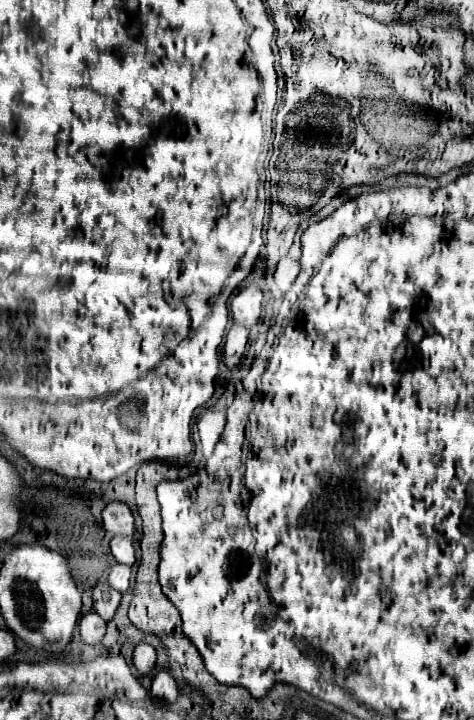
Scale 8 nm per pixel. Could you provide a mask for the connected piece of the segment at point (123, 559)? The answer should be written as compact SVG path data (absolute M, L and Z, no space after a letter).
M112 538L110 550L112 550L112 556L114 556L120 564L132 566L134 560L136 560L136 558L134 558L134 544L132 544L132 538Z

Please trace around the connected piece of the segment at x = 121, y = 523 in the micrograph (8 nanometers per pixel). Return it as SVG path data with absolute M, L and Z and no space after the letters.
M108 502L102 510L102 528L112 536L132 536L134 518L124 502Z

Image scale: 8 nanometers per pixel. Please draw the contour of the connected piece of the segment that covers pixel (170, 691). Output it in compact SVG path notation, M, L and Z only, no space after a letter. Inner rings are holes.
M166 670L156 672L152 680L152 696L164 698L166 702L174 702L178 698L178 684Z

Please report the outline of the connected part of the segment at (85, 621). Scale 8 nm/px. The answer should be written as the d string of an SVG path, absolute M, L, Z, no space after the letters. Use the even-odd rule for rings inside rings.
M86 612L78 622L78 630L84 644L98 644L106 634L106 622L96 612Z

